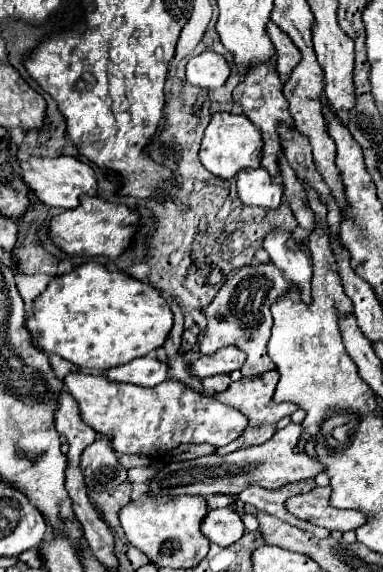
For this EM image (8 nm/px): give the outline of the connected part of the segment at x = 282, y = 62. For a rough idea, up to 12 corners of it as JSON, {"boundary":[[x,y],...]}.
{"boundary":[[274,22],[266,32],[276,48],[278,72],[290,74],[300,52]]}

